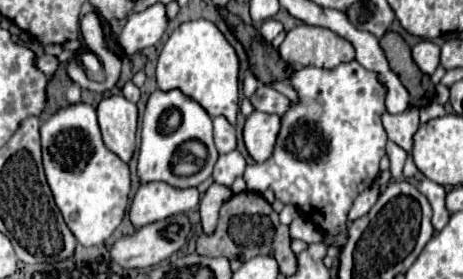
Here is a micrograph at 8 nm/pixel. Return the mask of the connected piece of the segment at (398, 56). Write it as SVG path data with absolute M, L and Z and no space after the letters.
M387 31L379 39L379 45L385 51L389 67L395 71L395 75L401 79L401 83L409 89L411 97L415 99L415 103L411 103L411 107L425 107L425 105L429 105L429 103L425 103L421 99L425 99L425 93L431 87L431 83L419 71L415 61L411 59L411 47L403 41L403 37L399 33Z

